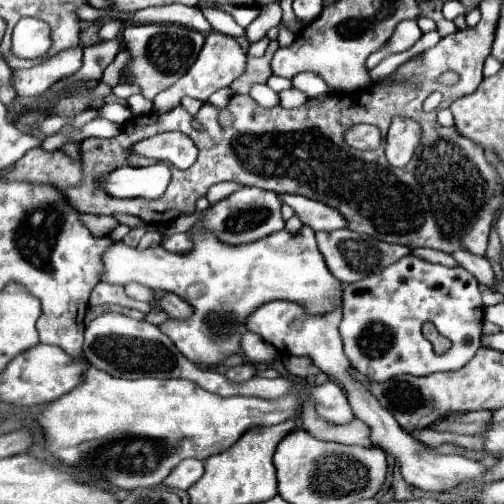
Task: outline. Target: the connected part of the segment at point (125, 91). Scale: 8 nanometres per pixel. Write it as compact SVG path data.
M118 84L112 89L112 93L121 99L127 99L131 95L140 93L140 88L134 84Z

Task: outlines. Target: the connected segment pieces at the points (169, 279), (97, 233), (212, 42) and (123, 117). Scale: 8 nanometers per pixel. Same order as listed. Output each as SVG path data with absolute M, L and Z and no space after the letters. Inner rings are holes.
M303 226L297 234L281 230L261 240L249 244L237 244L237 246L217 240L213 232L191 230L187 234L193 240L193 248L185 254L173 254L167 250L153 250L153 248L137 250L125 246L123 242L115 242L103 254L103 264L105 264L103 280L121 286L125 286L127 282L141 282L143 286L155 292L173 292L181 296L185 302L189 302L189 306L193 308L193 314L189 318L185 320L169 318L163 324L159 324L159 328L173 340L177 350L187 360L193 360L193 364L219 368L221 364L227 362L227 358L235 356L241 350L241 336L247 332L247 316L251 316L261 304L267 304L271 300L291 300L303 304L311 314L325 314L339 304L343 284L337 278L333 278L331 272L327 270L323 256L315 244L315 232L309 226Z
M81 214L79 216L81 222L89 228L91 236L95 238L101 238L101 236L109 236L111 230L119 224L115 218L111 216L95 216L95 214Z
M209 32L207 34L207 40L205 40L205 46L199 52L197 62L189 68L189 72L179 82L175 82L171 88L167 88L167 90L163 90L161 94L155 96L155 100L153 100L155 108L153 110L155 112L173 110L173 108L179 106L179 102L181 102L183 96L191 96L191 98L197 98L201 102L207 102L207 98L215 90L229 86L237 76L243 74L245 60L247 60L247 54L245 54L245 50L239 46L239 42L235 38L225 36L225 34L219 34L219 32Z
M109 103L104 104L99 109L99 117L123 125L131 120L133 115L126 105L120 103Z

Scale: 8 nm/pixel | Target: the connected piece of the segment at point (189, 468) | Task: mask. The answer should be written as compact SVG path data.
M183 460L177 468L173 468L173 472L163 480L163 484L175 490L189 490L201 476L203 476L201 460Z

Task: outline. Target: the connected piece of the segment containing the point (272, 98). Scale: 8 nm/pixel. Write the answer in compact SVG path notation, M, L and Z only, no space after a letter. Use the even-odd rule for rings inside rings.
M255 84L250 90L250 96L255 98L260 106L275 106L279 104L279 96L267 84Z

